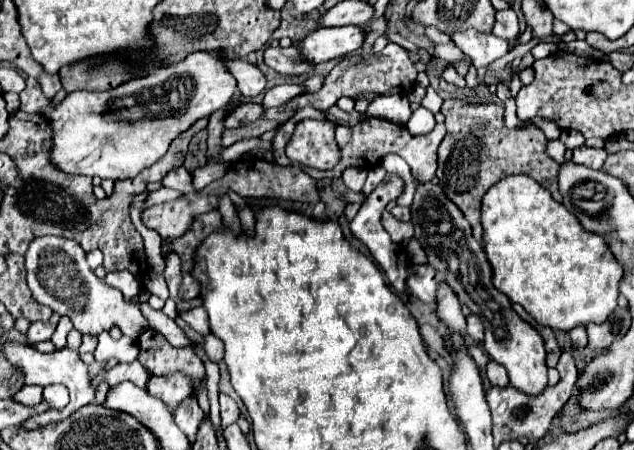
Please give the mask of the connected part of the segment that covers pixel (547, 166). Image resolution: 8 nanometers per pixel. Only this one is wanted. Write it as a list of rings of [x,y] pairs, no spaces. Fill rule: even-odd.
[[[447,99],[441,107],[445,115],[445,139],[439,147],[439,185],[445,195],[461,209],[465,219],[473,229],[473,237],[481,241],[483,227],[481,227],[481,199],[485,191],[507,175],[529,175],[545,189],[551,191],[555,201],[561,201],[561,193],[557,187],[559,163],[555,163],[547,155],[547,137],[543,131],[529,127],[529,129],[507,129],[503,123],[505,109],[495,103],[477,105],[467,103],[463,99]]]

